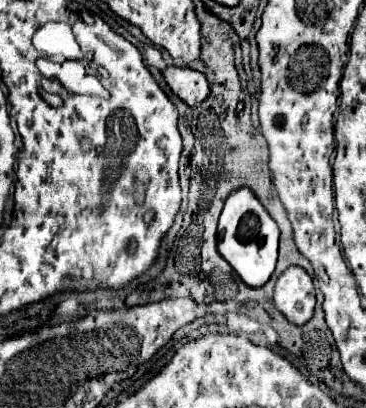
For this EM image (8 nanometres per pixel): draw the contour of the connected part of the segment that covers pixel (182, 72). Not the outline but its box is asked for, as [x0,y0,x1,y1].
[163,66,209,106]

